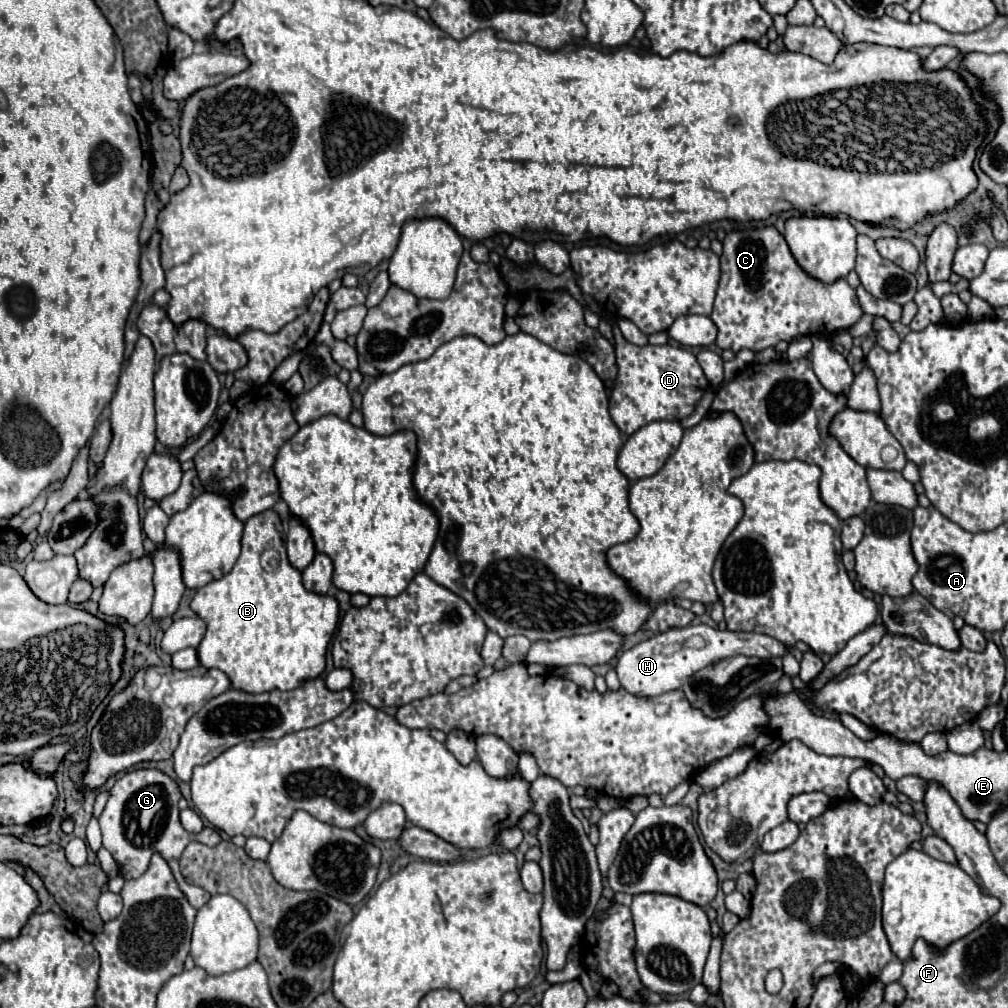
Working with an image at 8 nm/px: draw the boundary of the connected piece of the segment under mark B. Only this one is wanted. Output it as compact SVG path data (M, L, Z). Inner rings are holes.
M273 510L255 514L245 522L243 550L233 570L223 578L213 580L203 588L197 588L191 600L191 608L197 612L199 618L207 622L207 634L197 648L201 666L223 670L231 678L233 688L245 690L251 694L269 692L269 690L293 690L303 680L317 678L325 670L327 646L339 622L339 602L335 598L327 594L307 592L303 588L301 572L291 566L285 554L283 522L279 514ZM267 548L273 548L281 554L281 564L273 572L265 572L259 564L259 558Z

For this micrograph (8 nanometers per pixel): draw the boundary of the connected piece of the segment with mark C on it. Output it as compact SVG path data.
M775 226L751 228L751 230L733 230L723 240L721 254L721 280L715 296L715 306L711 320L717 324L717 346L723 350L739 352L749 348L753 352L761 352L769 346L775 346L779 340L793 340L803 334L825 334L833 336L837 330L851 328L861 318L861 306L857 302L855 290L847 284L847 280L835 280L831 284L823 284L809 276L793 258L783 234L775 230Z

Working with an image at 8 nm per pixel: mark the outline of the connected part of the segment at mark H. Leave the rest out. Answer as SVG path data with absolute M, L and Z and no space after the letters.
M689 624L685 628L669 628L667 632L659 632L653 638L647 638L633 648L625 650L617 660L617 676L621 686L639 696L659 696L669 690L681 688L695 672L701 668L729 656L745 654L745 656L783 656L787 650L785 646L769 638L765 634L755 632L731 632L731 630L717 630L707 624Z

